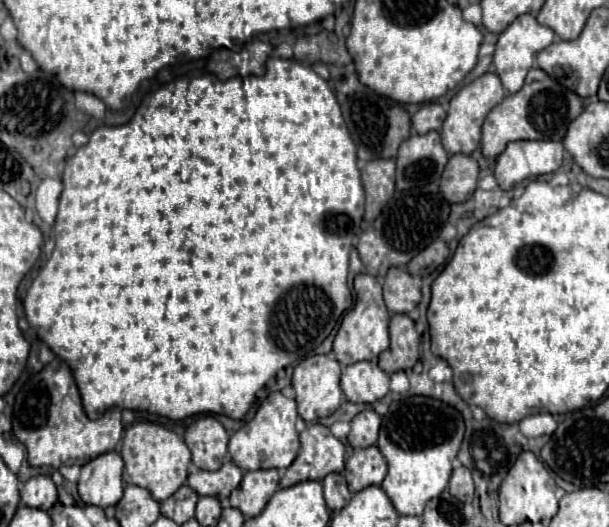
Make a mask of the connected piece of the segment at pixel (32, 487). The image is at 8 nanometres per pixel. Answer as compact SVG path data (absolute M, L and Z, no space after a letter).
M48 475L32 477L28 483L24 483L20 495L24 505L44 509L44 511L48 511L50 507L54 507L54 503L58 503L56 485Z

